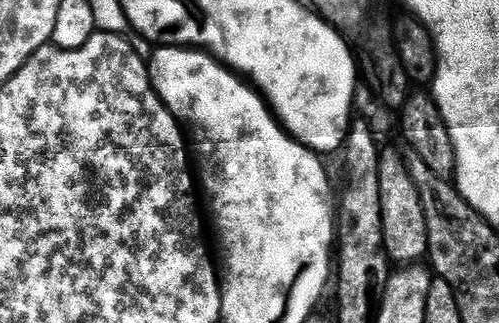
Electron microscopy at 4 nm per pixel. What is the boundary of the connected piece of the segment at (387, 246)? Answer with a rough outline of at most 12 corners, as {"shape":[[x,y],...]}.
{"shape":[[400,153],[379,154],[383,250],[428,255],[425,210]]}

